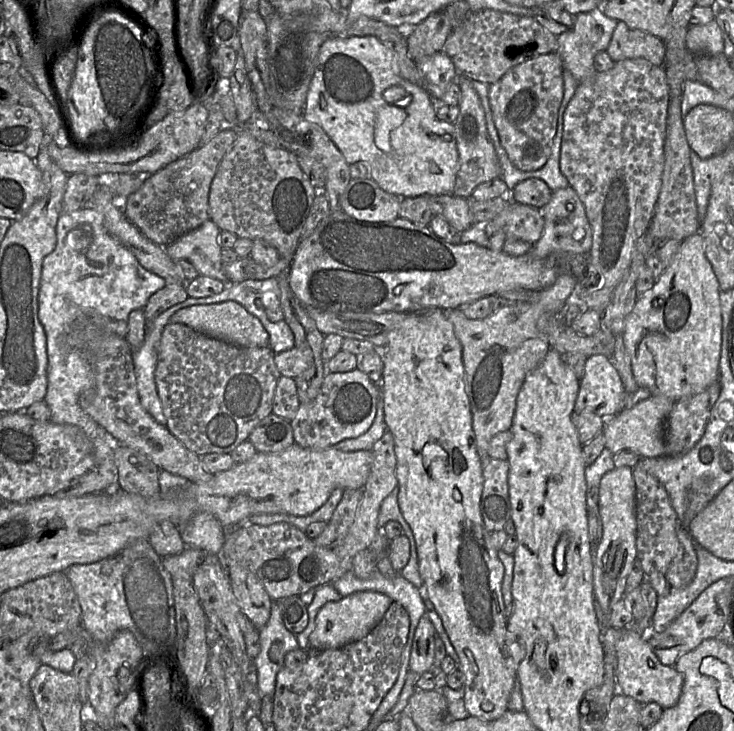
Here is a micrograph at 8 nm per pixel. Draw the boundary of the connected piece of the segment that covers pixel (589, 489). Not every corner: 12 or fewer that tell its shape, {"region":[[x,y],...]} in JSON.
{"region":[[604,448],[585,468],[587,513],[597,518],[598,542],[603,530],[598,505],[600,481],[614,468]]}

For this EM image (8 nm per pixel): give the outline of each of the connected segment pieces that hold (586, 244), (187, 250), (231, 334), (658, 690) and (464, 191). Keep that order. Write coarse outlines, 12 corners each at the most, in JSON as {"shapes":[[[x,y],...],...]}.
{"shapes":[[[571,186],[554,191],[530,251],[588,255],[592,229]],[[209,218],[163,247],[200,275],[228,283]],[[235,301],[189,306],[184,324],[242,347],[269,346],[260,320]],[[631,627],[617,642],[618,691],[663,709],[683,677]],[[458,74],[454,122],[459,168],[453,196],[470,198],[500,177],[483,106]]]}

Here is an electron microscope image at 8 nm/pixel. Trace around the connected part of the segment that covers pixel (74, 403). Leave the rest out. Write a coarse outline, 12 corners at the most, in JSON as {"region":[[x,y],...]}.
{"region":[[93,208],[61,214],[43,259],[51,422],[75,425],[119,491],[118,442],[79,403],[93,323],[124,338],[166,281]]}

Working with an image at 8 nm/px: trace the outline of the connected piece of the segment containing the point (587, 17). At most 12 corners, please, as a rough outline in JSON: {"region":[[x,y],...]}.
{"region":[[599,8],[557,36],[564,70],[579,84],[596,73],[618,22]]}

